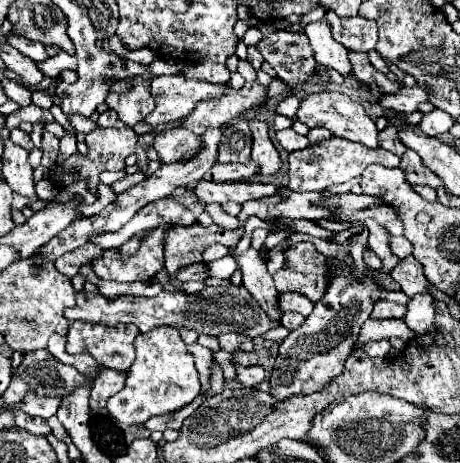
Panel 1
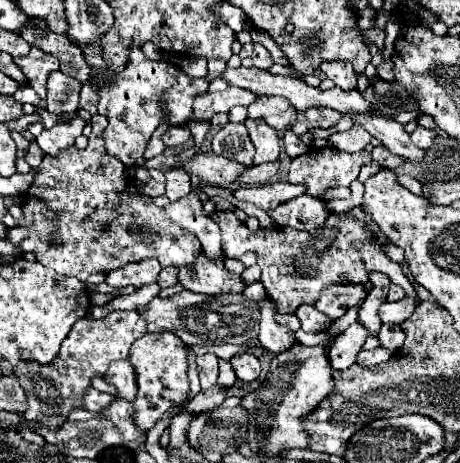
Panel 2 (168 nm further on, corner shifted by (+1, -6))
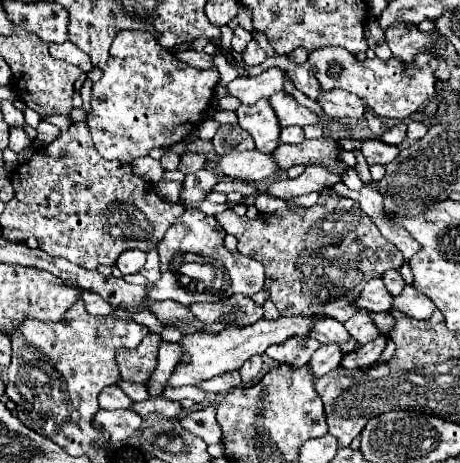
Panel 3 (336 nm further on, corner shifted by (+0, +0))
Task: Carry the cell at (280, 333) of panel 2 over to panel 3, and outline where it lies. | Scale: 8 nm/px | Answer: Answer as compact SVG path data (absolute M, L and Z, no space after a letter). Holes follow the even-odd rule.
M291 337L289 341L285 341L285 345L271 345L265 353L277 363L285 363L291 369L299 369L299 367L305 367L309 363L311 355L319 347L321 347L321 343L317 339Z

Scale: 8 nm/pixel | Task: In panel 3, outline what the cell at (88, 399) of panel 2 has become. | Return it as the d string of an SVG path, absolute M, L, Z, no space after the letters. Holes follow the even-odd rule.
M109 385L101 391L99 405L101 409L129 409L133 401L117 385Z

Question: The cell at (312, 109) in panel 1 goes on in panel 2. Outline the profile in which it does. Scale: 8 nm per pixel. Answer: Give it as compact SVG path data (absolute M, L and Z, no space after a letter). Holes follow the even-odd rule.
M326 107L308 109L304 115L306 115L310 127L320 127L320 129L330 129L330 127L334 127L342 119L342 113L340 111L326 109Z

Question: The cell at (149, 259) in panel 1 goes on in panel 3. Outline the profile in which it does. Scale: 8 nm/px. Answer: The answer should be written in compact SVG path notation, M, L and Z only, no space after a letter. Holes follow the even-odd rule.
M129 249L125 253L119 255L117 259L117 269L123 273L123 275L129 275L129 273L139 273L141 265L145 265L145 253L139 251L139 249Z

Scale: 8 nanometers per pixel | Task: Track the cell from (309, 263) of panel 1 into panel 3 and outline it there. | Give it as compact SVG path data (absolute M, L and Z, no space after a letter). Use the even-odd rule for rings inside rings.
M379 277L371 279L365 285L361 297L357 299L357 307L369 309L369 311L389 311L391 305L393 305L393 297Z

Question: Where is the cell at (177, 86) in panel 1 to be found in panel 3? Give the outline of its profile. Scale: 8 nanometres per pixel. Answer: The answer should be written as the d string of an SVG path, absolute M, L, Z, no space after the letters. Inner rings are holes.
M271 67L269 71L263 71L257 77L237 77L227 85L227 89L229 95L237 97L243 105L253 105L261 97L269 99L271 95L281 91L283 83L285 83L283 71L279 67Z

